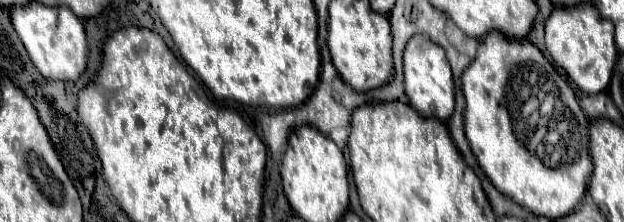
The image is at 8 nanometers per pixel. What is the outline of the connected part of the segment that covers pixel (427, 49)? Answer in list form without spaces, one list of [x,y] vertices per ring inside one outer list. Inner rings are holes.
[[[424,34],[410,38],[404,48],[404,90],[410,106],[426,118],[448,120],[454,112],[454,80],[446,52]]]

